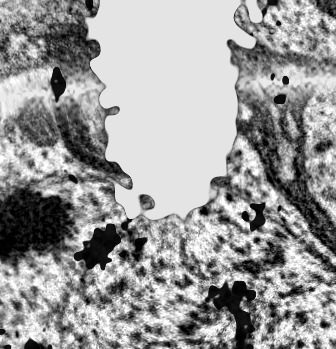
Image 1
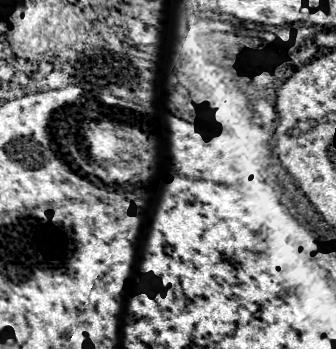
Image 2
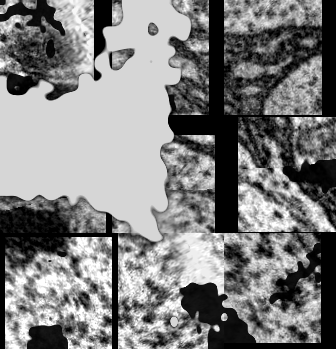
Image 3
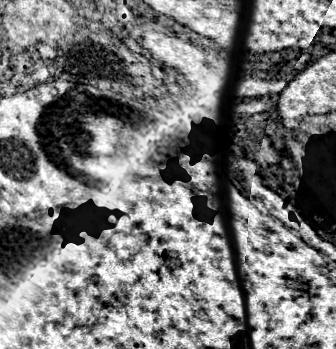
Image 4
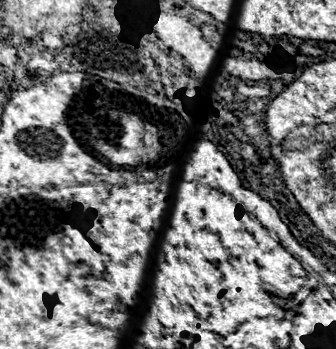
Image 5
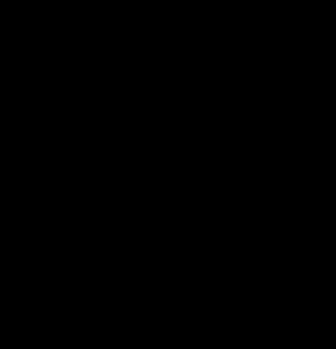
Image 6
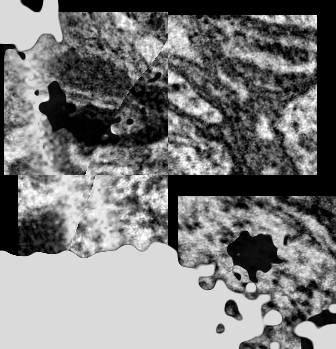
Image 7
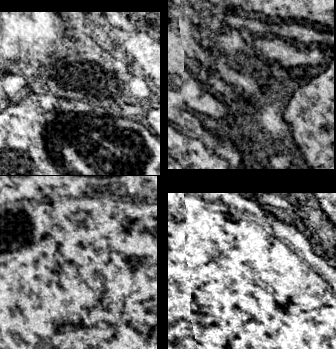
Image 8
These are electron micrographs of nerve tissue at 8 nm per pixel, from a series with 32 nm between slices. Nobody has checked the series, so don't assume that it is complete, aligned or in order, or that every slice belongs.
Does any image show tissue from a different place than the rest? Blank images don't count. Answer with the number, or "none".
none

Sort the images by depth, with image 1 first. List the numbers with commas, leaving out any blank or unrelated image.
1, 2, 3, 4, 5, 7, 8

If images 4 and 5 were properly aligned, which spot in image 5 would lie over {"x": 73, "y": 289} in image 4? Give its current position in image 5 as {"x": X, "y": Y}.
{"x": 86, "y": 289}

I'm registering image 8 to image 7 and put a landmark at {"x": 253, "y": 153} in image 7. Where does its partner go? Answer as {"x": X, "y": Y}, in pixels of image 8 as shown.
{"x": 262, "y": 144}

